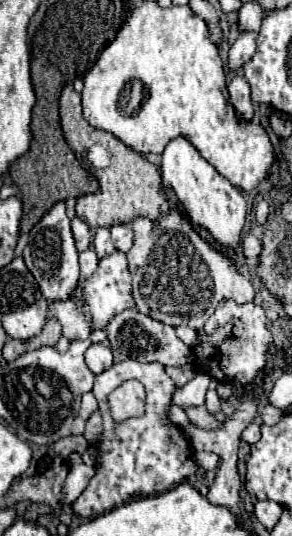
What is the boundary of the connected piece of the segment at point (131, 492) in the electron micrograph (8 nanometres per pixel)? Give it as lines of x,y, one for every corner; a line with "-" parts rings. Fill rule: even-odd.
123,360
95,376
93,394
99,402
99,410
103,412
103,436
101,436
103,454
99,456
99,472
83,490
83,494
73,502
73,510
79,516
91,518
109,512
111,508
121,506
131,498
145,498
167,492
169,488
181,484
189,474
195,474
197,466
193,462
193,454
189,452
189,440
167,418
167,408
173,392
175,386
171,378
165,374
163,366
155,362
143,364
137,360
-
131,378
141,380
141,384
145,386
147,392
145,414
115,424
109,412
109,394

